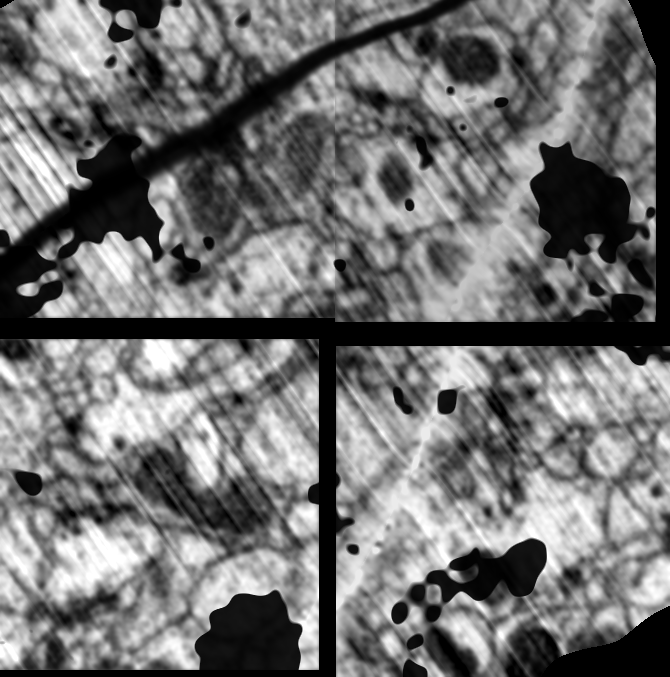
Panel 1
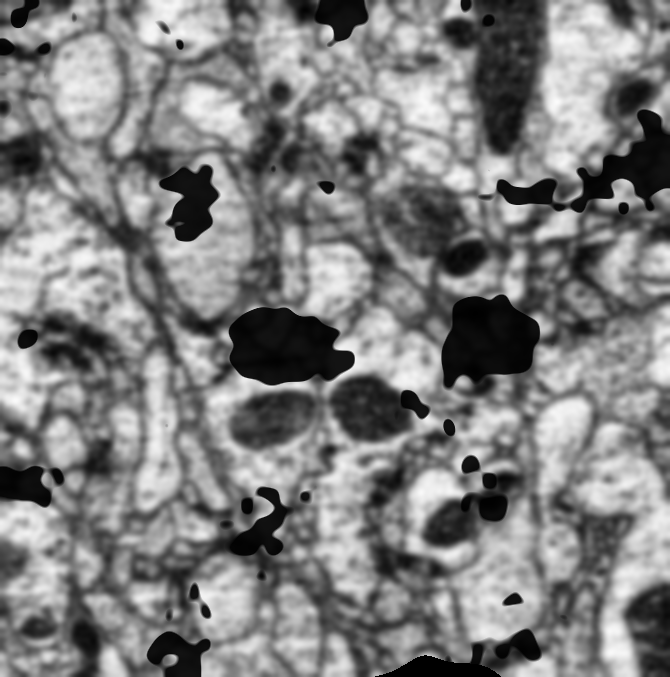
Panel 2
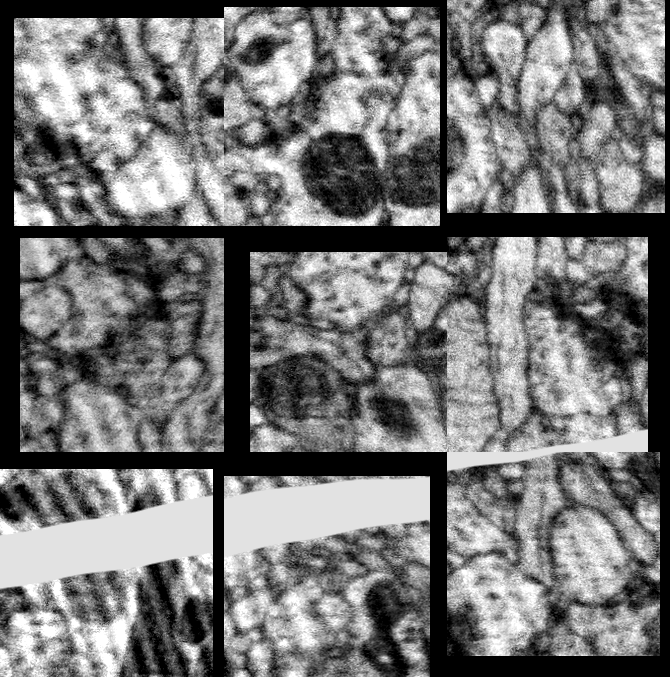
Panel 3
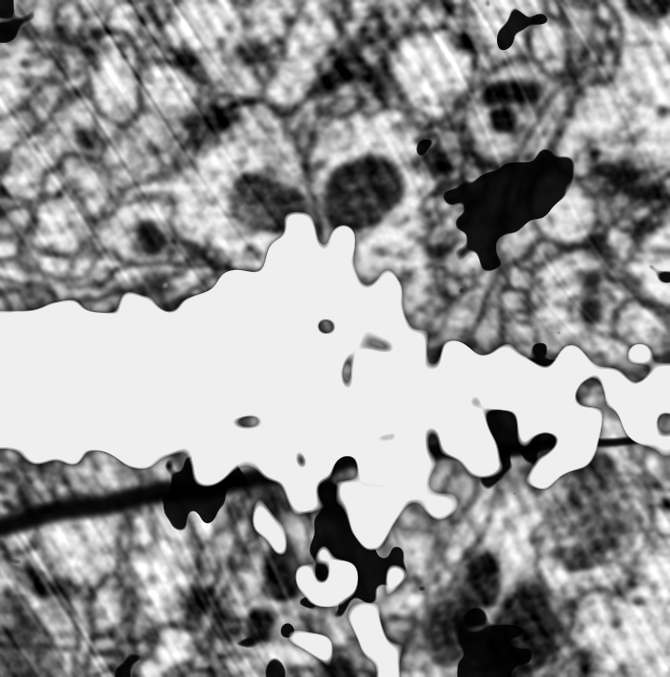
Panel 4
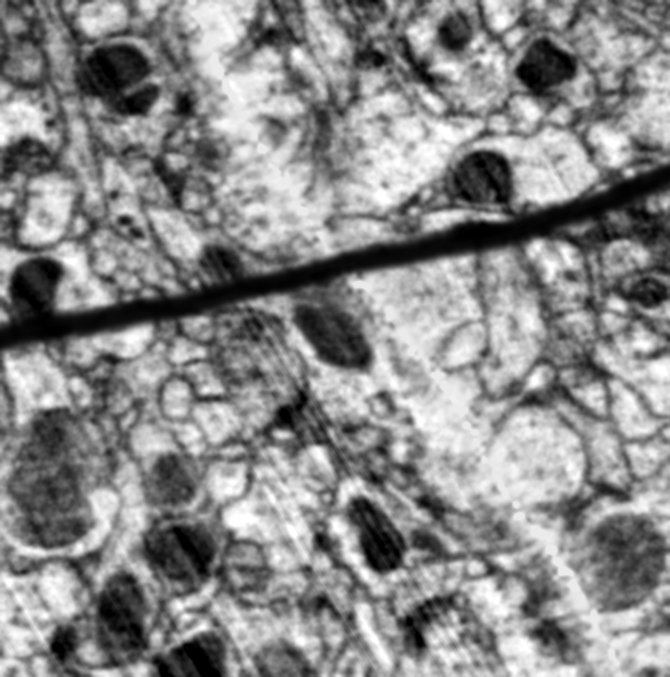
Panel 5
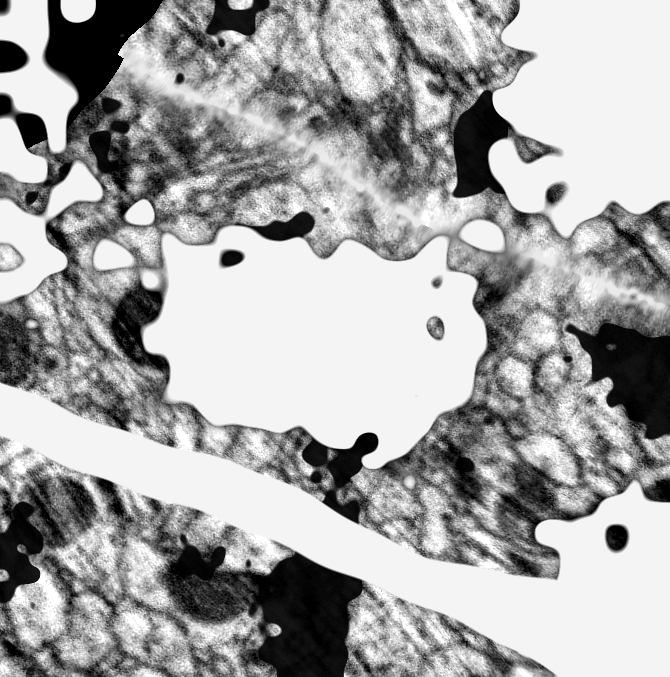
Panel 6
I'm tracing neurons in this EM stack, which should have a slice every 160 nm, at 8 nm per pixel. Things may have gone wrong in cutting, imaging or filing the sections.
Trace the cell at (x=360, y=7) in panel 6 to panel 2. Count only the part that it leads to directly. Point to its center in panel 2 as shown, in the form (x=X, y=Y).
(x=87, y=91)

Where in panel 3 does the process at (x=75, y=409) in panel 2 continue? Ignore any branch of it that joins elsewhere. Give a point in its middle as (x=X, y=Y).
(x=596, y=258)

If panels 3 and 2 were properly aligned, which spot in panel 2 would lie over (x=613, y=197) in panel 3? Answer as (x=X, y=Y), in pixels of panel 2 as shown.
(x=66, y=410)

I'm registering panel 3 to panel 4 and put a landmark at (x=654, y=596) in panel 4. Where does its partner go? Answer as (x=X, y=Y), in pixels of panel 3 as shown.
(x=34, y=661)

